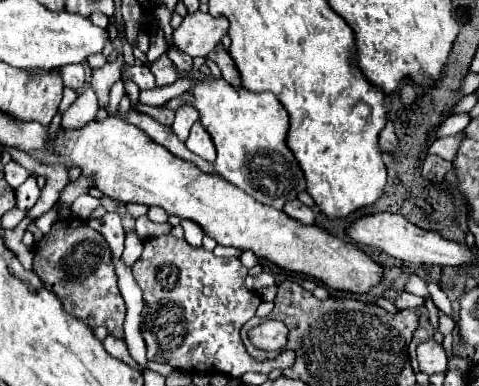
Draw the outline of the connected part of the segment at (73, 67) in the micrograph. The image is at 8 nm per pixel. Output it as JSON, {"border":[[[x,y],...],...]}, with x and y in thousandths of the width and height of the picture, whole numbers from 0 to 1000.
{"border":[[[144,166],[127,171],[127,176],[119,176],[119,181],[123,181],[127,207],[132,207],[132,218],[136,218],[140,228],[148,228],[148,233],[157,233],[157,238],[173,233],[180,194],[177,176],[173,176],[169,166]]]}

